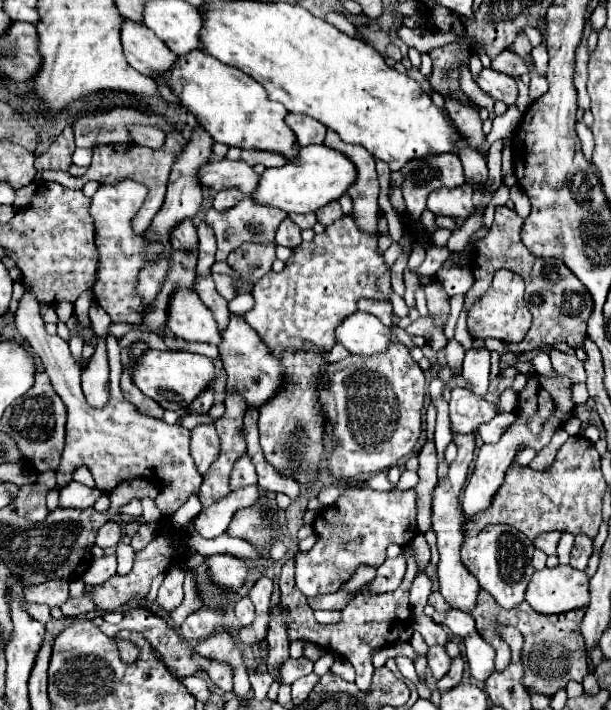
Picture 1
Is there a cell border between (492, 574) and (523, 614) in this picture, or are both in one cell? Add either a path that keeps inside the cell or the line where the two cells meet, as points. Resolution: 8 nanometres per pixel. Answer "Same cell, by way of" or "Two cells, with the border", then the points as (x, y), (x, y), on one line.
Two cells, with the border (482, 589), (495, 598), (504, 609), (514, 608), (524, 601)

